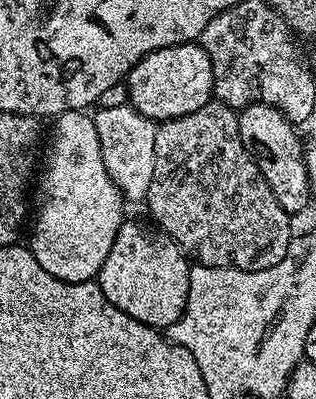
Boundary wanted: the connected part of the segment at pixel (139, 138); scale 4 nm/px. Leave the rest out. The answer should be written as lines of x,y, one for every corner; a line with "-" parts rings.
127,105
120,108
97,108
92,115
96,125
96,137
100,137
100,153
104,157
104,169
108,177
117,185
127,200
145,200
148,193
148,185
152,185
152,169
156,166
156,129
158,123
153,119
144,117
139,111

